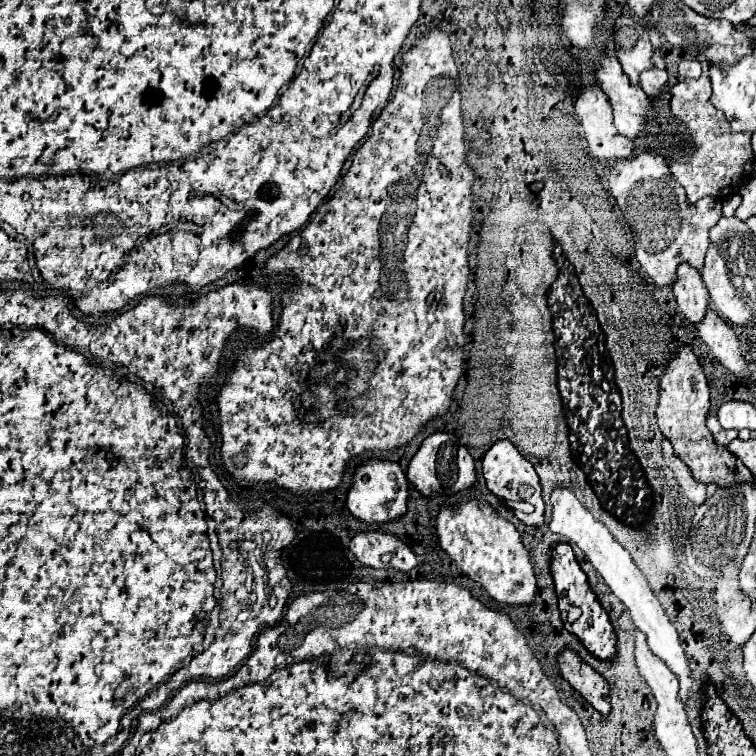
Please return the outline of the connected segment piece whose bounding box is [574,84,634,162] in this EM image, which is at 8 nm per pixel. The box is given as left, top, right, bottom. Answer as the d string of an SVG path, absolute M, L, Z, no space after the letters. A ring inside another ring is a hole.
M590 84L576 94L574 112L584 128L590 156L596 156L600 162L608 162L634 154L632 140L616 132L612 124L612 106L598 84Z

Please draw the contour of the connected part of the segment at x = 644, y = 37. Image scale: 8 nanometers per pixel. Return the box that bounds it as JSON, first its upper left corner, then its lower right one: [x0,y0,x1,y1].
[614,16,654,84]

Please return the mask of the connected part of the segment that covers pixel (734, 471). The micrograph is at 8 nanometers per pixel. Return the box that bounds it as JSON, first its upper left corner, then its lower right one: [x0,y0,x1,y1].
[656,346,752,488]

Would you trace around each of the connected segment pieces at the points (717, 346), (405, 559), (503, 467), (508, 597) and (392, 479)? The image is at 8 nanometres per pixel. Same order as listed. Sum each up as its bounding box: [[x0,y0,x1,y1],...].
[[696,308,750,380],[350,532,418,572],[482,440,544,528],[438,500,536,606],[346,460,408,524]]

